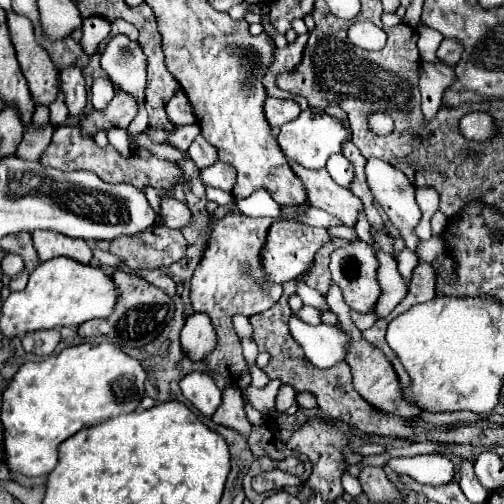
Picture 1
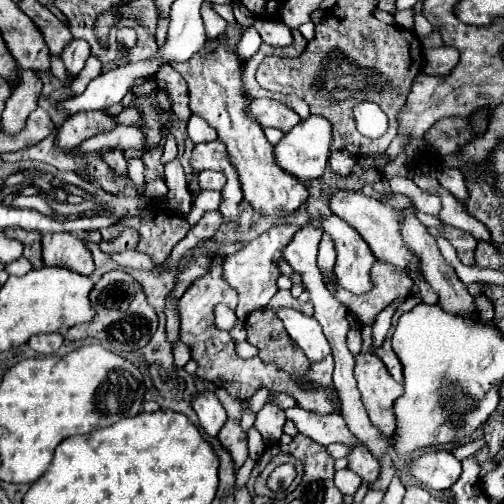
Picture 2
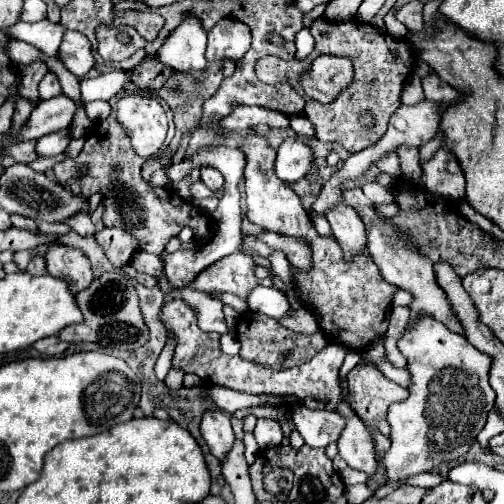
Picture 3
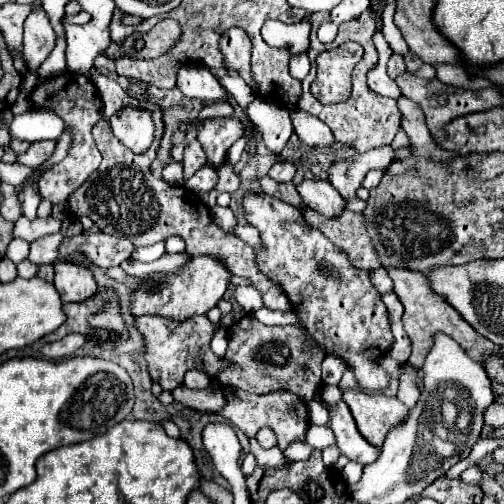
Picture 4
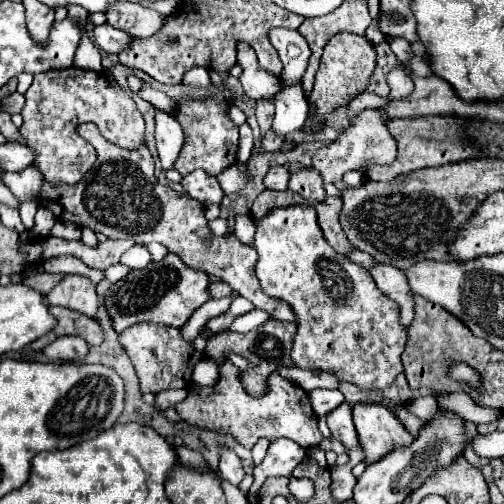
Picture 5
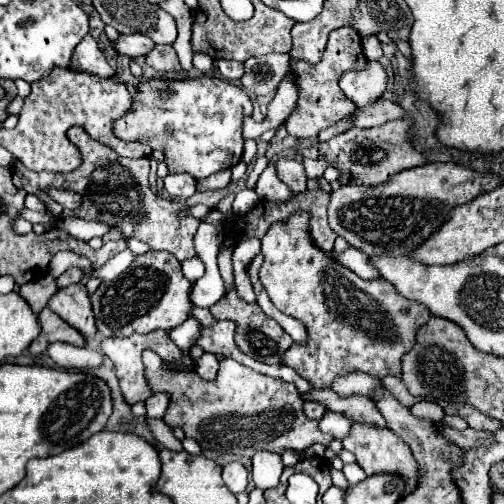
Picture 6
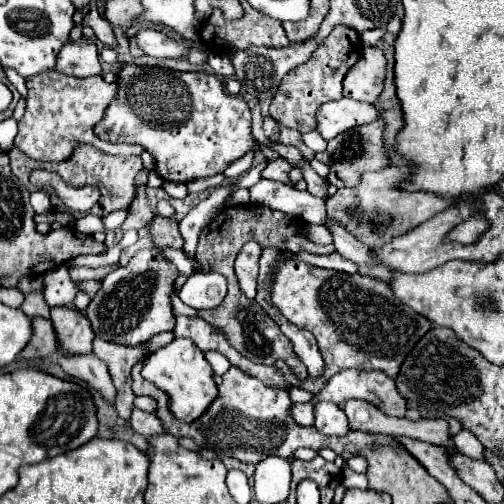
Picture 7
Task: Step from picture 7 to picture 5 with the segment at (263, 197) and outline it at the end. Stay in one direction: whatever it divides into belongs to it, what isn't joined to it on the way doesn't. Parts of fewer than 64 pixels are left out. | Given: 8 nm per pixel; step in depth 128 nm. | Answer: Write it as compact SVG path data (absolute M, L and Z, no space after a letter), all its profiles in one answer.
M272 166L264 178L264 186L270 190L286 190L290 174L284 166Z

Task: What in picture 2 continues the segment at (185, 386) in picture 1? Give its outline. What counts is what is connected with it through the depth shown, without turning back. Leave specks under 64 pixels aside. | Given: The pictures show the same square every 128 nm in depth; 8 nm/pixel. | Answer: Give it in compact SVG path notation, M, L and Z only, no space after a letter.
M204 390L192 398L192 408L196 410L200 418L200 426L206 430L206 434L216 436L218 430L222 428L226 416L224 406L220 404L218 396L214 390Z

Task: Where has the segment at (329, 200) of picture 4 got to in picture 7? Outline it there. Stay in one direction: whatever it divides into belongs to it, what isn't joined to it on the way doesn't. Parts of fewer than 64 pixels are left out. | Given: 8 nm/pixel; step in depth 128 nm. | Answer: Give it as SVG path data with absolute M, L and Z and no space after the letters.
M278 156L276 160L270 160L270 162L268 162L268 166L264 168L262 176L264 176L264 178L270 178L270 180L280 180L280 182L284 182L284 184L292 184L290 178L288 178L288 172L290 172L290 170L292 170L292 164L290 164L286 158Z

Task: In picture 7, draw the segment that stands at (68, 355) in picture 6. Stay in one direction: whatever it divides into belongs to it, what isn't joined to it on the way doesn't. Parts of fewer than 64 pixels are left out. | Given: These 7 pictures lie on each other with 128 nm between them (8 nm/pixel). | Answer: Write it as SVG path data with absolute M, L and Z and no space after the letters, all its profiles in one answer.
M70 354L70 356L60 356L58 364L62 366L62 370L74 378L86 380L90 386L98 388L100 394L108 400L114 402L116 396L116 388L112 384L108 366L104 364L104 360L100 360L98 356L90 354Z

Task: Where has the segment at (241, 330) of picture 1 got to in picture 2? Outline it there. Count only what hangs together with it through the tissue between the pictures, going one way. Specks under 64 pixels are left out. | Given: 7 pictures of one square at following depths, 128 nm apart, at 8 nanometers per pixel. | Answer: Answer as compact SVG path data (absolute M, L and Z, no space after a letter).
M220 306L216 308L216 326L224 328L224 330L232 330L236 326L238 318L234 314L234 310L230 310L228 306Z

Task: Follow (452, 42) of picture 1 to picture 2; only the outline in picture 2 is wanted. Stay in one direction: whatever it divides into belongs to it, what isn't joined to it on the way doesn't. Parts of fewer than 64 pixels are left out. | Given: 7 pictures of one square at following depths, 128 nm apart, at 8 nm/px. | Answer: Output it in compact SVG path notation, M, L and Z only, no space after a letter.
M440 46L440 48L426 48L422 52L424 56L424 72L434 76L446 76L456 64L458 64L458 50L452 46Z

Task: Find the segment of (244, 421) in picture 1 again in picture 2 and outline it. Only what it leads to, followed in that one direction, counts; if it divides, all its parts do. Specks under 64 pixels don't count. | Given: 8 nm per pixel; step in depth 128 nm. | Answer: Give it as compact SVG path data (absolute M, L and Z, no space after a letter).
M228 418L222 430L218 432L218 440L222 442L222 446L226 446L232 452L232 458L236 460L236 468L240 468L248 458L248 438L246 432L240 428L240 422Z

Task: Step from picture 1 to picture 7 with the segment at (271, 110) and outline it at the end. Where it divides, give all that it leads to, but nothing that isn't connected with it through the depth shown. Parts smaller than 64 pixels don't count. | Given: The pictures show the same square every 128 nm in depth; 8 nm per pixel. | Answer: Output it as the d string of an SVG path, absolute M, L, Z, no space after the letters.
M124 64L118 74L120 94L110 104L104 120L96 126L96 136L116 144L142 144L156 160L156 172L170 182L190 182L224 172L230 162L244 156L254 146L250 132L250 106L244 98L232 96L214 74L172 72L164 68L142 68Z

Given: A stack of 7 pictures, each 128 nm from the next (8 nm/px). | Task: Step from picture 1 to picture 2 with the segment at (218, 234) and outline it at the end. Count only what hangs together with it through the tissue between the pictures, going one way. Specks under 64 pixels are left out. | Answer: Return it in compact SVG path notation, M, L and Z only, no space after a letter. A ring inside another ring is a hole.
M222 252L214 254L210 270L204 276L200 276L198 280L194 280L180 298L180 338L184 344L188 344L192 348L192 358L198 362L196 376L210 380L212 384L216 384L220 388L226 388L238 400L252 396L254 390L264 384L272 390L292 394L304 410L310 410L310 412L316 412L322 416L332 414L334 408L330 404L330 398L324 392L304 392L290 380L288 374L280 372L274 364L266 366L260 358L250 358L250 360L240 358L236 354L236 344L234 344L232 336L214 324L214 308L218 304L226 304L232 310L238 304L238 292L234 288L230 288L222 276L224 260L226 260L226 254L222 254ZM280 290L280 292L268 302L266 308L284 308L284 306L288 306L288 308L302 308L302 306L290 296L288 290Z

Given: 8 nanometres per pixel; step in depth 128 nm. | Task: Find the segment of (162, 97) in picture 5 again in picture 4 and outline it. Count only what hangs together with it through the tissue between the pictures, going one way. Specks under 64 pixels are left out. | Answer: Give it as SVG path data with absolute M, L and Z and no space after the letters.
M188 142L184 150L184 182L188 182L204 164L206 164L206 154L198 142Z

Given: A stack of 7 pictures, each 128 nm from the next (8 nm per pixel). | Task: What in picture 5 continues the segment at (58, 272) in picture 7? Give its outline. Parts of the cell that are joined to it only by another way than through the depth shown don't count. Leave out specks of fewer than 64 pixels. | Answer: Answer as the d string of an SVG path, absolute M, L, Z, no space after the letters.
M136 244L120 258L120 262L130 266L130 268L146 268L152 262L152 254L148 252L146 246L138 246Z

